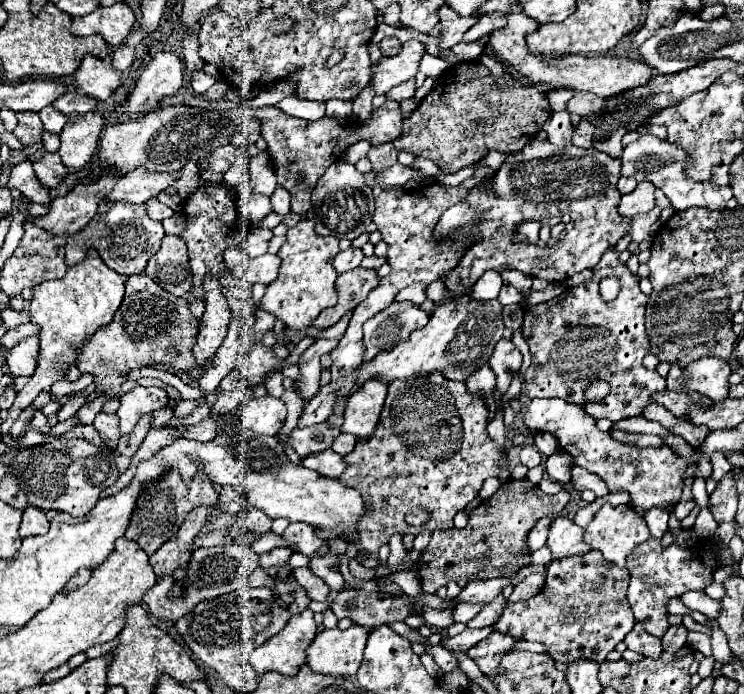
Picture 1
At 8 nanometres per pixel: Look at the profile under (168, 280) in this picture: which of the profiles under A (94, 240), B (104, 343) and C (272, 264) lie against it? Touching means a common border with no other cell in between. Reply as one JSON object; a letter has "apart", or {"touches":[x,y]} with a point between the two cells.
{"A":{"touches":[154,253]},"B":{"touches":[162,288]},"C":"apart"}

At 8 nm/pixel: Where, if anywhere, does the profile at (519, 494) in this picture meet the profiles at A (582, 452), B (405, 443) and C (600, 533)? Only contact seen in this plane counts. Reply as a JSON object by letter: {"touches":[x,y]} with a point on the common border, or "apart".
{"A":"apart","B":{"touches":[442,529]},"C":"apart"}

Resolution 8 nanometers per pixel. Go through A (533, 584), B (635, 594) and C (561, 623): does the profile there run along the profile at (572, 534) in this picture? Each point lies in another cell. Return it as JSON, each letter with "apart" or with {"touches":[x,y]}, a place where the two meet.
{"A":"apart","B":"apart","C":{"touches":[571,556]}}

